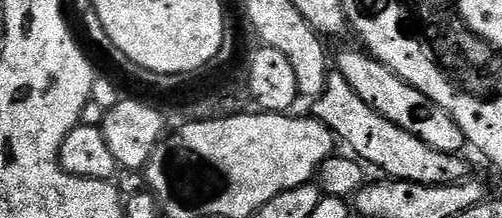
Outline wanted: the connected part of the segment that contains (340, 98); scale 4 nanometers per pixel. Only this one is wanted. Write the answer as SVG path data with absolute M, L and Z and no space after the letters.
M332 71L328 75L325 90L313 101L313 108L314 119L320 120L334 134L336 141L343 143L344 140L364 165L380 168L384 177L414 184L458 184L468 175L462 155L441 154L427 148L421 138L413 138L409 130L393 126L393 122L377 114L373 106L365 106L339 72Z

